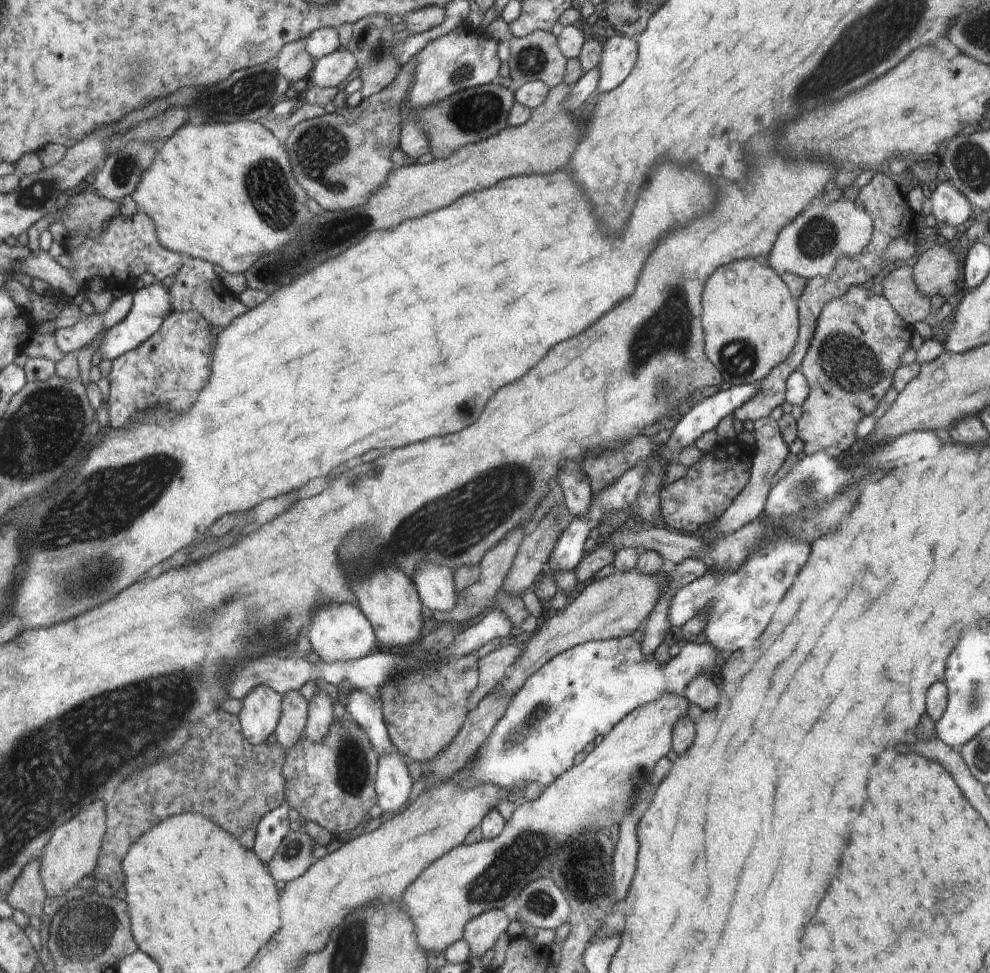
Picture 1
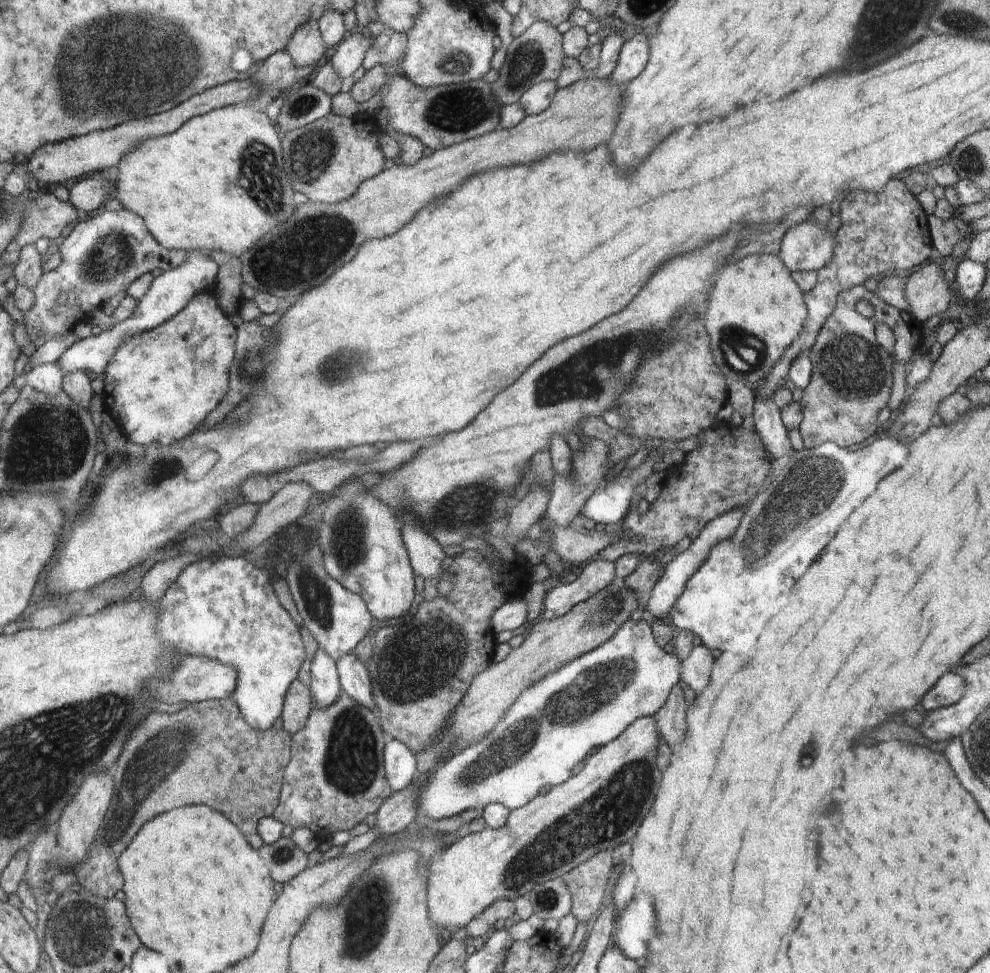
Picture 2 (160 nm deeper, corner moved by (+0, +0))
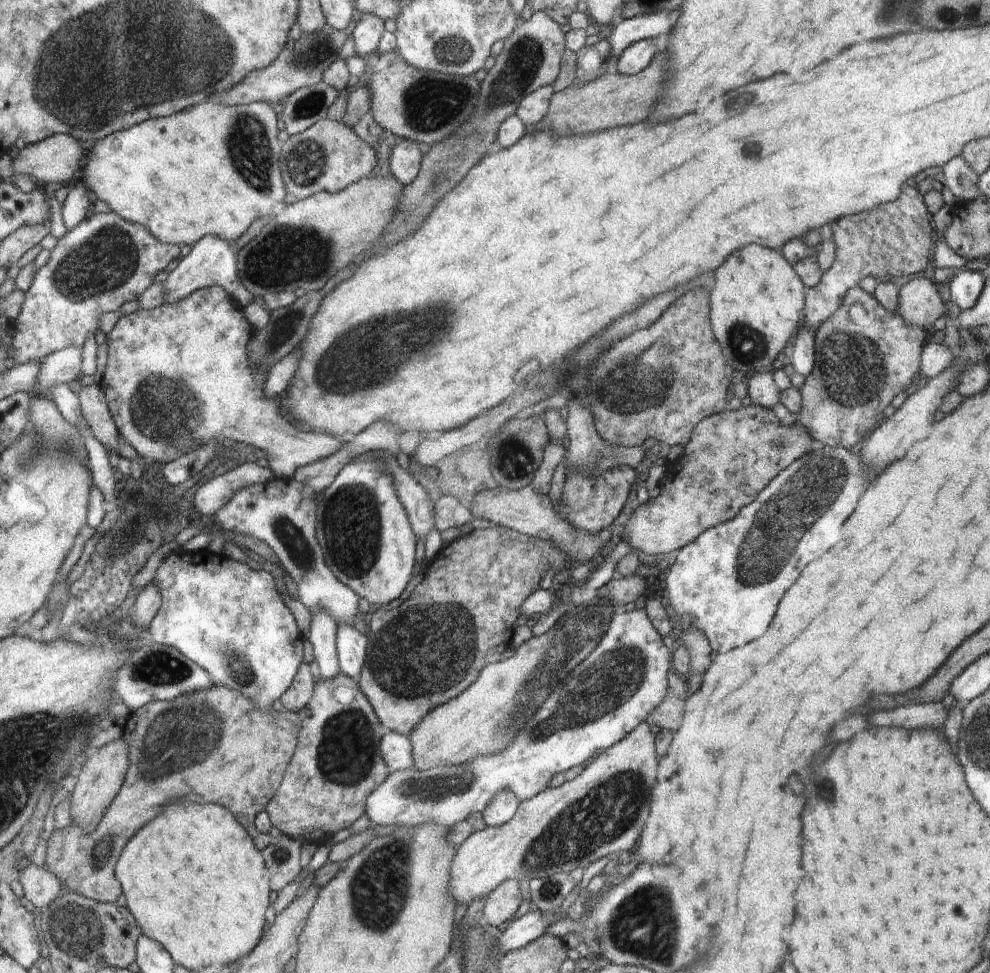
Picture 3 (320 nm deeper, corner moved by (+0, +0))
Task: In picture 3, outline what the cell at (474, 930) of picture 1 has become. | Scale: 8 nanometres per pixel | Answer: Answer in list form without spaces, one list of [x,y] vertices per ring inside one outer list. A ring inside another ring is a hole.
[[[505,880],[494,890],[487,894],[487,902],[483,913],[491,926],[499,927],[500,924],[512,920],[512,916],[520,906],[522,893],[517,880]]]

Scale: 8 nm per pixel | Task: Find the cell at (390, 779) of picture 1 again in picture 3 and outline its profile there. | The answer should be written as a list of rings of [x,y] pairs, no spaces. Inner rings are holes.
[[[388,730],[383,734],[379,751],[390,771],[406,770],[413,766],[411,742],[406,735]]]

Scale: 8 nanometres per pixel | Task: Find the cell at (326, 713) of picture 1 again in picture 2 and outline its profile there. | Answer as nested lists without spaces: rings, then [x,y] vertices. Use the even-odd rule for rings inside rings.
[[[322,648],[318,649],[311,661],[310,688],[316,708],[330,707],[341,695],[336,662]]]

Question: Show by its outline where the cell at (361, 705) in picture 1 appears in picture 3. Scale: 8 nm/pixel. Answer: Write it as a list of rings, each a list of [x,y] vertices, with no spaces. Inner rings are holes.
[[[344,623],[337,629],[337,659],[342,674],[358,681],[358,676],[366,660],[367,635],[354,625]]]

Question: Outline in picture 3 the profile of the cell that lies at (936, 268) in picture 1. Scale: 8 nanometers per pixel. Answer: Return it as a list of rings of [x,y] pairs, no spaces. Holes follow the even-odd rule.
[[[923,275],[920,278],[907,278],[900,283],[898,312],[908,325],[920,327],[928,332],[932,331],[934,322],[946,312],[946,308],[942,304],[942,298],[940,298],[940,294],[936,290],[936,284],[930,275]]]

